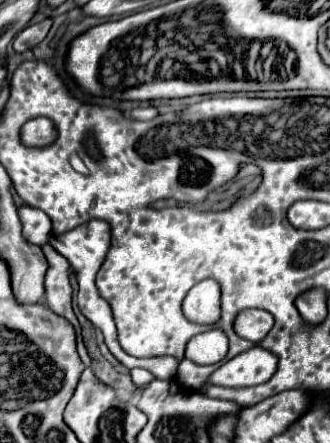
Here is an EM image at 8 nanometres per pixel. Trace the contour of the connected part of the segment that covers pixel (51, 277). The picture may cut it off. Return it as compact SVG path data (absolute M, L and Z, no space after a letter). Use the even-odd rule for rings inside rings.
M44 244L41 248L46 254L48 264L50 264L44 282L45 302L48 304L48 308L52 308L52 312L66 318L76 328L76 334L80 338L80 324L78 324L74 310L72 310L72 286L68 280L70 264L64 256L60 256L56 250L52 250L50 244Z

